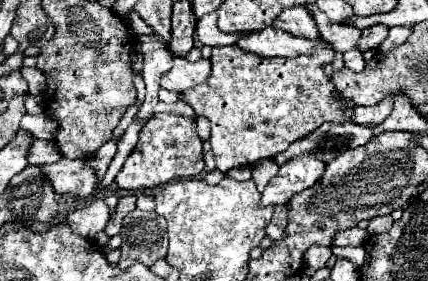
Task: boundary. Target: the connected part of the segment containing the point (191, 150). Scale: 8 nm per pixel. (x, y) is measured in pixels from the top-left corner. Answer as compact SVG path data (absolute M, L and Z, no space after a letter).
M161 113L151 117L143 127L137 141L137 151L129 155L121 173L115 177L115 183L127 191L151 189L169 183L173 179L197 177L203 173L203 167L205 167L203 141L197 135L195 119L173 115L173 113Z

